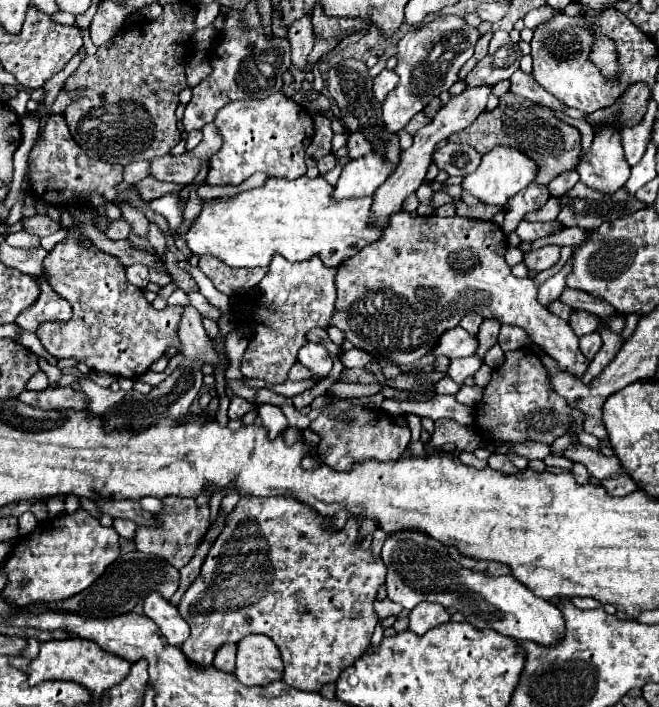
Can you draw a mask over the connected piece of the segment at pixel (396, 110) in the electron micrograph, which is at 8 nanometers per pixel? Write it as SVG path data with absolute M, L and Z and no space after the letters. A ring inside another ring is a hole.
M448 15L438 17L432 23L424 23L410 33L402 41L398 41L398 67L396 73L400 77L396 89L382 103L382 121L384 129L390 133L398 133L406 127L406 123L420 113L434 97L442 91L448 91L460 77L462 65L474 55L474 45L478 41L478 29L464 23L464 19Z

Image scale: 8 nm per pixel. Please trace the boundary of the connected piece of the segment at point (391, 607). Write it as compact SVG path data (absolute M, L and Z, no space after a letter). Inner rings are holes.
M384 599L384 601L374 601L374 609L378 613L378 619L386 619L390 615L400 615L402 607L390 599Z

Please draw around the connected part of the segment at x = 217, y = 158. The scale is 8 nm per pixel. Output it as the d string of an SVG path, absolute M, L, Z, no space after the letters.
M272 93L266 99L234 101L218 111L214 123L224 137L224 145L210 159L206 177L208 185L240 185L258 171L286 179L298 179L306 173L304 151L314 137L314 121L294 99L282 93Z

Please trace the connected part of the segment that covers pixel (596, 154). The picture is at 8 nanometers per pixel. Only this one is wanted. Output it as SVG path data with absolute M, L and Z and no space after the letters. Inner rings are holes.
M610 117L610 121L606 121L606 129L598 129L598 133L594 133L592 147L580 159L576 169L584 185L602 193L614 193L628 181L630 165L622 153L622 141L618 137L620 129L618 119Z

